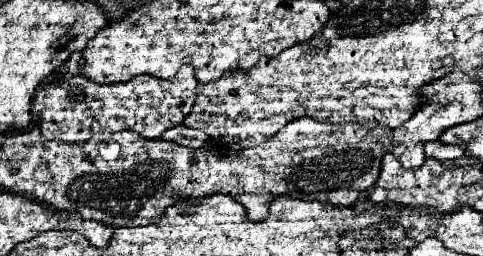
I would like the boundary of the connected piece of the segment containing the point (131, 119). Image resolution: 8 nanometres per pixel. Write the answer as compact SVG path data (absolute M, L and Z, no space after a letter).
M185 64L177 72L173 80L161 80L155 76L137 76L129 82L119 84L97 84L83 74L73 74L71 78L63 78L57 82L43 84L37 90L37 124L31 124L41 130L41 136L47 140L65 140L65 142L85 142L93 134L113 134L119 130L133 130L143 138L159 138L167 128L177 126L189 114L195 100L197 78L193 74L193 66Z

